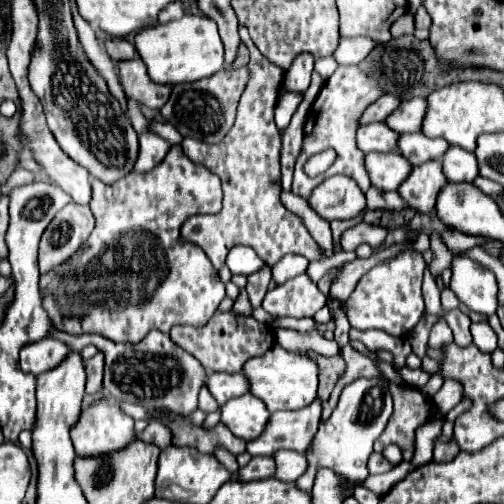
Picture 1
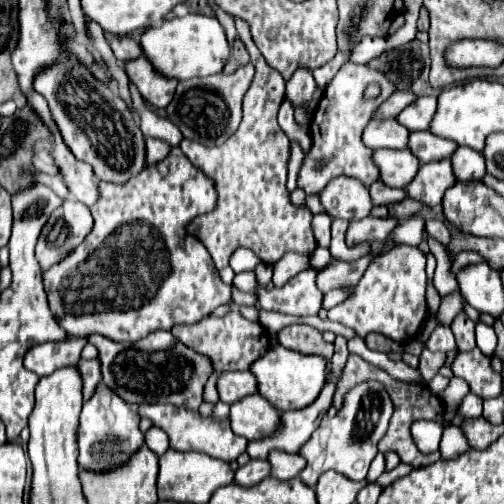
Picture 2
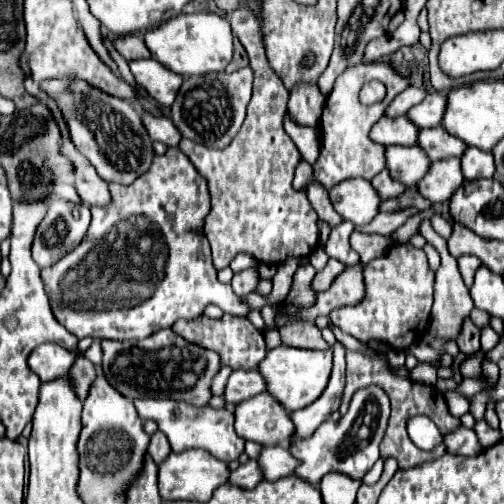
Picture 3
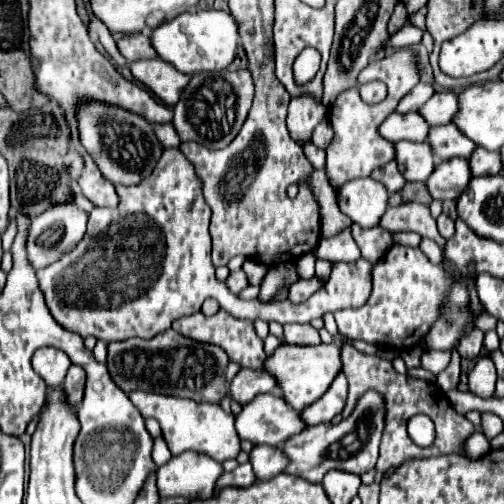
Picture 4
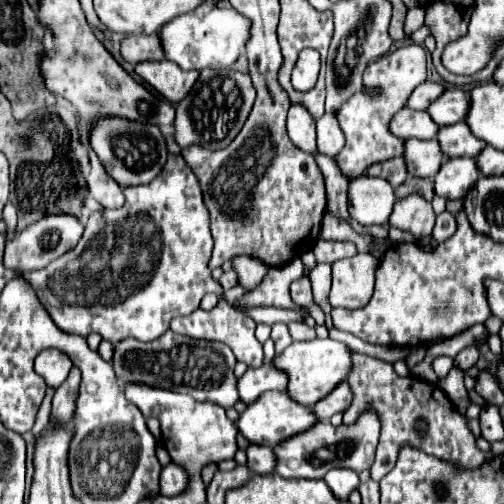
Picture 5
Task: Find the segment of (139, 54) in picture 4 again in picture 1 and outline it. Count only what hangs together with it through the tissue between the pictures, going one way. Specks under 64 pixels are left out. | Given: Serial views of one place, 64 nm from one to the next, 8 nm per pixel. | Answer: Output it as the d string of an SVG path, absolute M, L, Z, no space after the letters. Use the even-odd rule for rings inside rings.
M122 38L106 40L106 52L114 62L136 58L136 46L132 42L128 42L128 40L122 40Z

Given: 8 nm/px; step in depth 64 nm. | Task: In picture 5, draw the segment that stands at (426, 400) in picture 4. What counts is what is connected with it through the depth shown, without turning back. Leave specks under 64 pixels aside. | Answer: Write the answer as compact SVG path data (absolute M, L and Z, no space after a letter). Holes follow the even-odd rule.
M352 354L352 362L354 362L354 368L348 382L354 392L354 400L352 400L352 406L344 412L344 424L354 424L360 412L366 412L366 410L376 412L380 420L380 442L376 448L374 464L370 468L372 480L382 480L394 468L398 450L402 444L412 444L422 452L432 454L458 468L480 468L484 460L490 460L490 456L476 446L476 440L466 426L466 420L458 414L456 406L450 402L450 398L442 392L438 384L430 384L416 376L400 378L394 372L392 364L378 358ZM420 420L426 422L424 436L416 432L416 422Z

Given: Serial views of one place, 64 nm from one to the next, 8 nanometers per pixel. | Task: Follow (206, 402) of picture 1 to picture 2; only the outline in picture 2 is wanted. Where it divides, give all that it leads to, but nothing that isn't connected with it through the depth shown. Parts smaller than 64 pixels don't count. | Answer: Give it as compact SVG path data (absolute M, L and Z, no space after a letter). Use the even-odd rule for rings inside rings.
M214 372L214 374L212 374L212 378L206 382L206 388L204 388L204 400L206 400L206 402L218 402L216 376L220 376L220 372Z

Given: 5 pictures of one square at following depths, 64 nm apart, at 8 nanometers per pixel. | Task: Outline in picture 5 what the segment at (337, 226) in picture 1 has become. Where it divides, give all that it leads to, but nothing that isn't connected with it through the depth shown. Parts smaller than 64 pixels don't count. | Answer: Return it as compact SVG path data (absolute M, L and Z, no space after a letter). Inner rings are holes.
M318 240L314 246L314 254L316 254L316 262L336 262L342 258L350 258L356 254L356 246L352 242L326 242L326 240Z

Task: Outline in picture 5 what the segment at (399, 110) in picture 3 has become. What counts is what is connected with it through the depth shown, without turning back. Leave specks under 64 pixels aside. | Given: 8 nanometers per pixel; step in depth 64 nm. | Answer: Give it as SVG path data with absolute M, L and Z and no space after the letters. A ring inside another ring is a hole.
M424 82L424 84L420 84L412 92L412 96L408 100L408 108L412 108L412 110L426 110L428 104L432 104L432 100L438 100L440 92L444 92L442 84L438 84L438 82Z

